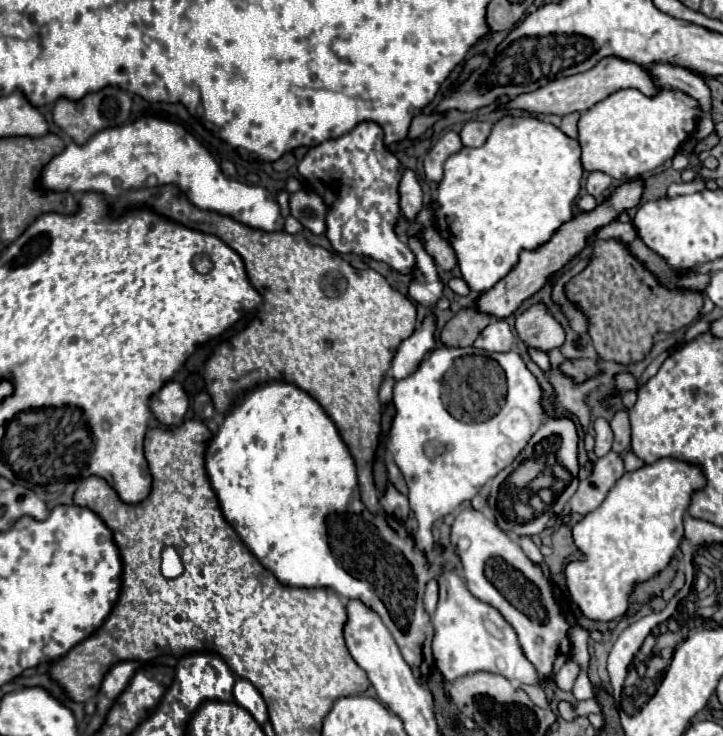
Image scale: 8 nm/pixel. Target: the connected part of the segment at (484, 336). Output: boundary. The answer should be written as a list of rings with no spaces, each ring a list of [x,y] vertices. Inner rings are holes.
[[[493,320],[475,340],[475,348],[487,352],[511,352],[513,350],[513,330],[505,320]]]

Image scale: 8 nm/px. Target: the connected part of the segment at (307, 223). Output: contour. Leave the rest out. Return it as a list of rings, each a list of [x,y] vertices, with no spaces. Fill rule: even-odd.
[[[299,190],[291,194],[291,216],[295,216],[313,234],[325,234],[325,214],[327,206],[323,198],[313,190]]]

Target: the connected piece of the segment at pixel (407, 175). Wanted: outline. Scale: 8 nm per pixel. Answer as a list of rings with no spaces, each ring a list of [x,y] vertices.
[[[403,170],[401,186],[399,186],[399,206],[405,218],[415,218],[415,214],[421,210],[421,186],[417,182],[417,176],[413,170]]]

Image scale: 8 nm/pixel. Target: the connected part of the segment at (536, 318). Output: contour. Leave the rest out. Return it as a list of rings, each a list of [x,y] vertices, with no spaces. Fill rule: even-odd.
[[[535,304],[519,314],[515,328],[527,346],[535,346],[543,352],[559,348],[565,342],[565,330],[559,326],[559,322],[555,322],[543,304]]]

